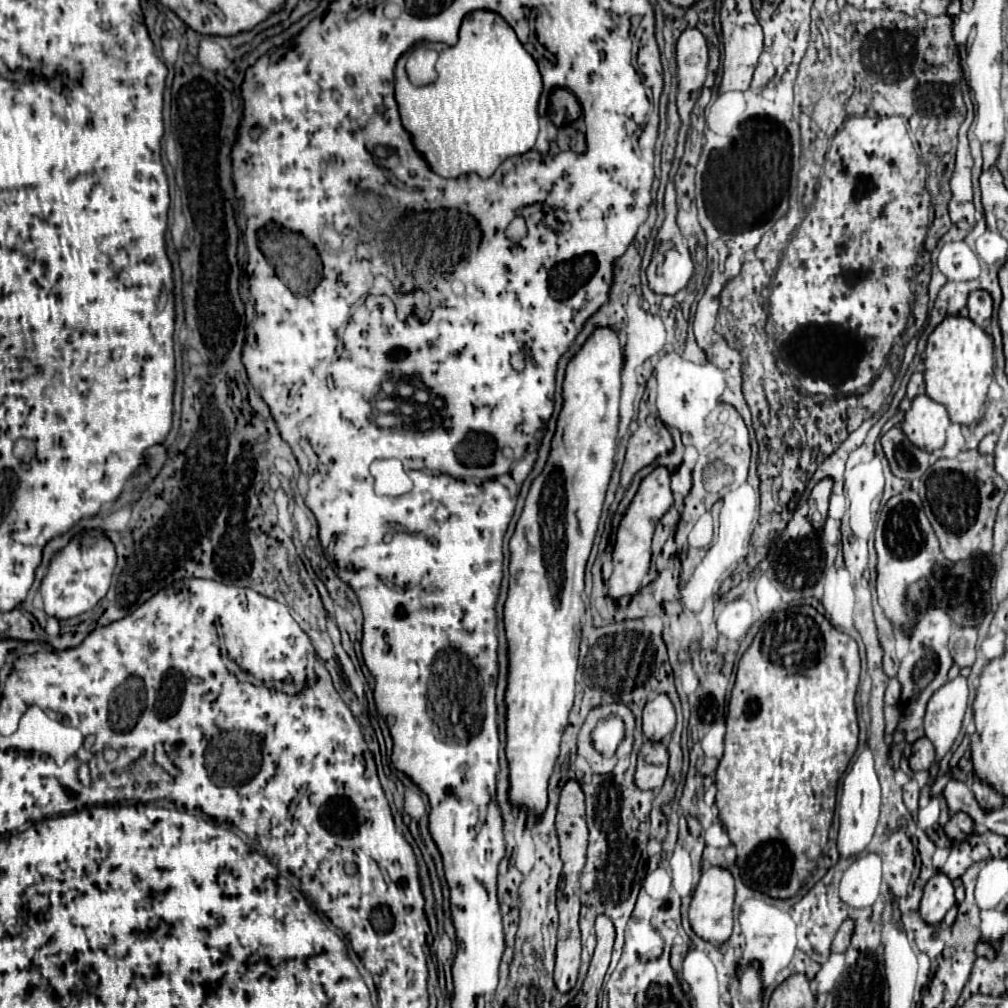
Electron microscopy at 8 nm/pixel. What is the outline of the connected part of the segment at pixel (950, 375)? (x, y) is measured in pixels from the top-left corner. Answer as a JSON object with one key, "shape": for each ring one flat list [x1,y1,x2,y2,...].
{"shape":[[949,315,929,335,925,347,925,385,927,395,941,405,947,405,953,423,971,425,987,399,989,383,993,381,995,343,989,333,975,325,969,317]]}

